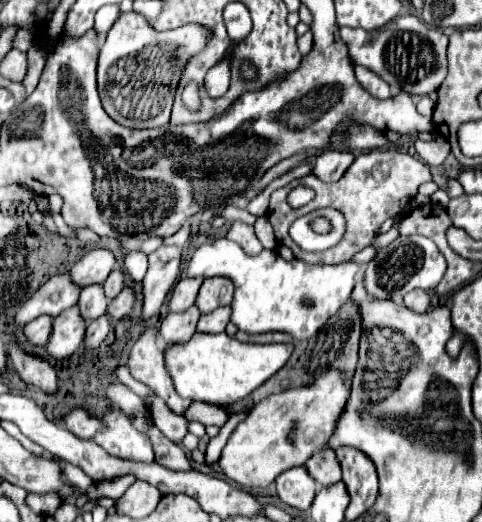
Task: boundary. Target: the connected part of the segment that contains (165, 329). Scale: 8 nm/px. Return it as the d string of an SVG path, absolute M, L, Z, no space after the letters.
M192 304L184 312L172 312L168 314L160 324L160 336L166 344L182 344L196 332L196 324L200 318L200 310L196 304Z

